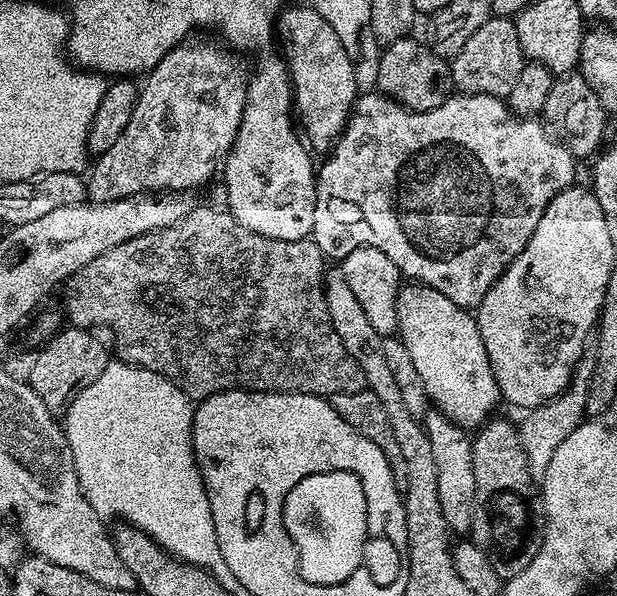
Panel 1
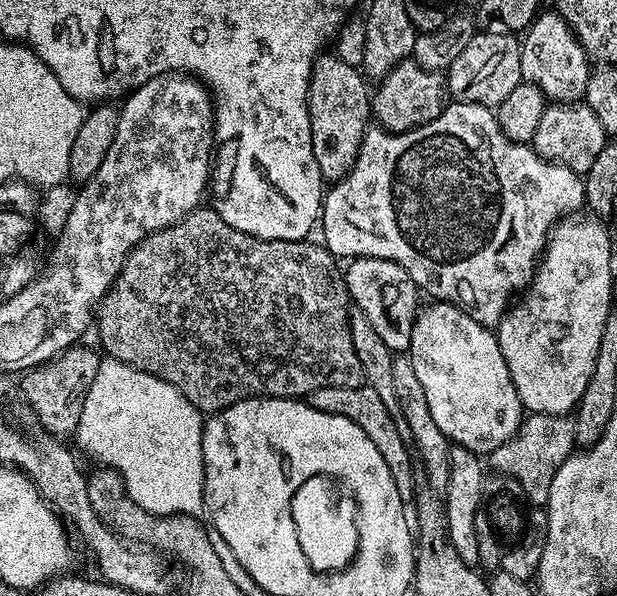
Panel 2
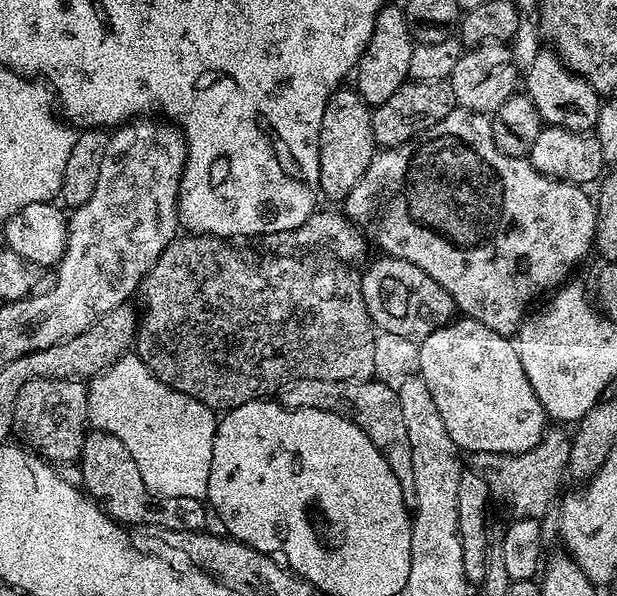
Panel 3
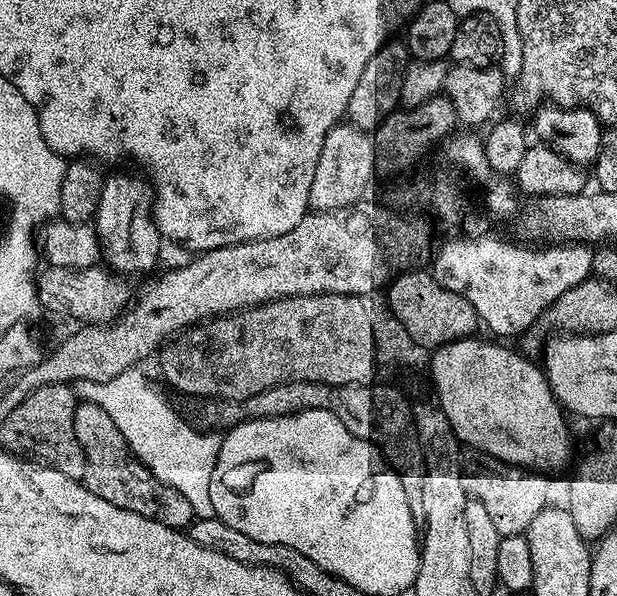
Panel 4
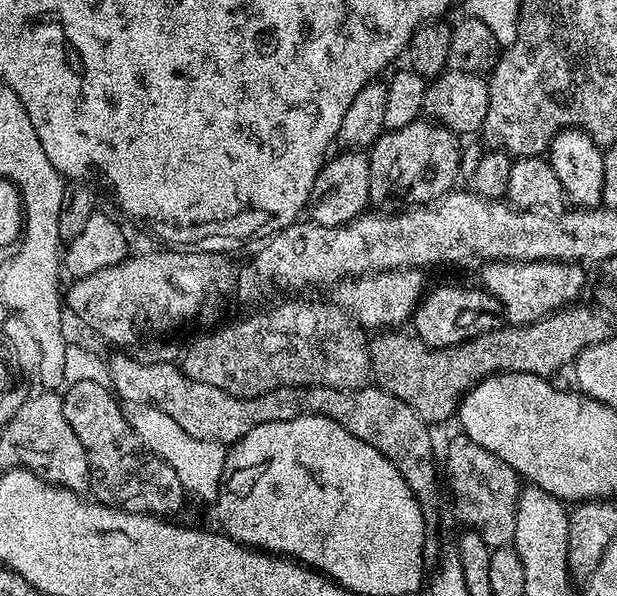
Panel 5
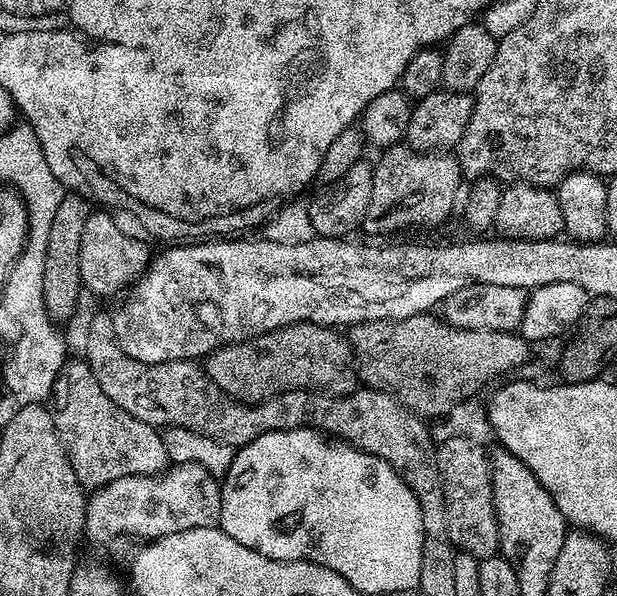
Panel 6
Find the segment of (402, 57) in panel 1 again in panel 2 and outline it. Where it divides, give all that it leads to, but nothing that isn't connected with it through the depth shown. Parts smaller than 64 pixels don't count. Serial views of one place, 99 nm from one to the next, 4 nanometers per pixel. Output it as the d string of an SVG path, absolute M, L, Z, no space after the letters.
M409 58L395 64L385 76L379 77L370 96L371 119L387 132L409 132L419 124L428 124L448 109L448 78L443 72L431 72Z

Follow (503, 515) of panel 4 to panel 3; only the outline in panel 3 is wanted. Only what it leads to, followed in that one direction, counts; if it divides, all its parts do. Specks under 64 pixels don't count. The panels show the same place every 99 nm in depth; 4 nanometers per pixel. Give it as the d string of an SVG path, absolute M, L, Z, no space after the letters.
M552 426L545 431L544 435L540 437L540 441L538 442L538 446L534 446L530 450L526 450L525 452L515 452L515 454L506 454L505 452L477 452L475 455L471 457L472 464L470 464L471 471L474 471L480 475L482 478L482 482L486 482L486 486L488 487L488 494L489 497L493 501L496 500L500 504L505 504L506 507L509 508L510 511L513 513L511 514L513 517L516 518L544 518L544 515L547 514L548 512L548 507L555 505L558 500L558 495L556 496L556 491L559 490L560 488L560 479L565 479L566 476L566 469L568 466L568 459L570 458L570 446L572 445L572 438L571 435L566 431L565 433L563 432L562 429L563 427L560 426Z

